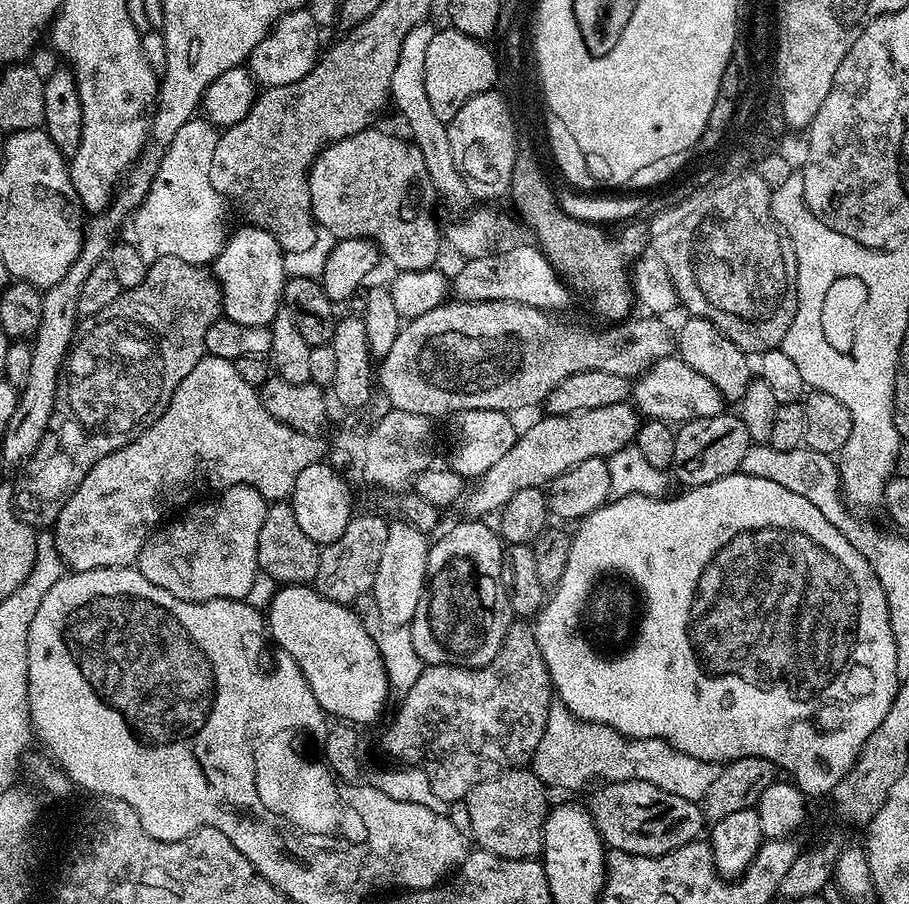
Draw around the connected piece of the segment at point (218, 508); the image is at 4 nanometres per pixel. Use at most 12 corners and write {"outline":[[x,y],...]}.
{"outline":[[245,484],[144,541],[134,567],[183,600],[244,600],[269,501]]}

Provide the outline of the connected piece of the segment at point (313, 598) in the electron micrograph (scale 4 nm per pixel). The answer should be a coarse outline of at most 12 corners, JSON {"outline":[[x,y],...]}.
{"outline":[[277,587],[270,640],[318,706],[372,724],[390,697],[376,637],[347,604]]}

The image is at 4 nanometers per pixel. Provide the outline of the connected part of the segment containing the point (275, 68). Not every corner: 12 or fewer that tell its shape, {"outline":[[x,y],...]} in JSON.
{"outline":[[307,7],[281,16],[246,67],[264,88],[306,78],[322,55]]}

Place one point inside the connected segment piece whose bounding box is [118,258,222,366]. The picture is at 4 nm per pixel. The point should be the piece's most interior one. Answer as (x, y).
(175, 295)

